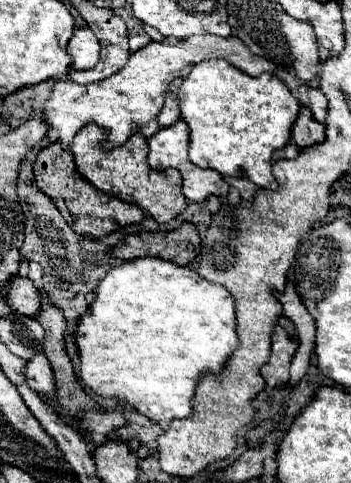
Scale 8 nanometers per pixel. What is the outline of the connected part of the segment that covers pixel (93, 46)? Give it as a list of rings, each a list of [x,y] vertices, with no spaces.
[[[88,28],[74,30],[66,52],[72,56],[72,68],[76,70],[90,70],[100,60],[100,44]]]

